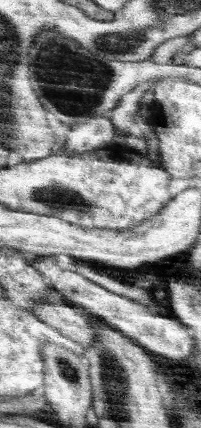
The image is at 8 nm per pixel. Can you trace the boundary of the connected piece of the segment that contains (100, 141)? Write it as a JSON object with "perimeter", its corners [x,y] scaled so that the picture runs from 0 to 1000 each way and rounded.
{"perimeter":[[[547,264],[363,297],[313,325],[294,353],[358,362],[423,362],[542,343],[572,329],[572,320],[582,299]]]}

